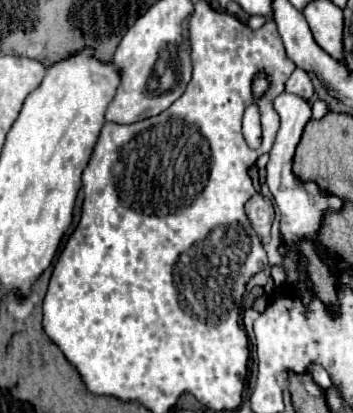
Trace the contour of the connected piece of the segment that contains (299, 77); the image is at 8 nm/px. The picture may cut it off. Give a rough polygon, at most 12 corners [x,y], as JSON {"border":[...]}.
{"border":[[295,69],[285,83],[285,93],[305,101],[313,97],[309,75]]}

